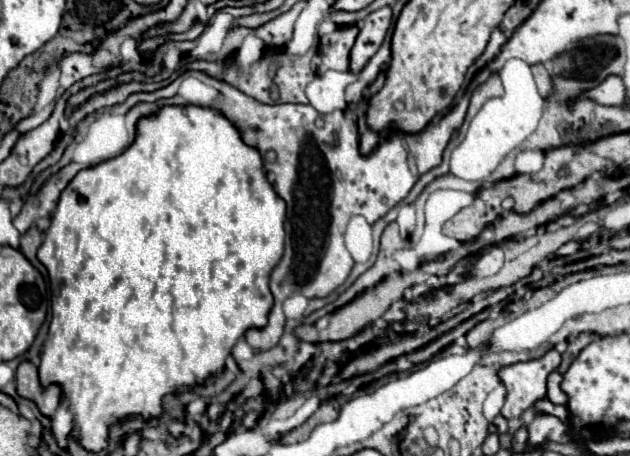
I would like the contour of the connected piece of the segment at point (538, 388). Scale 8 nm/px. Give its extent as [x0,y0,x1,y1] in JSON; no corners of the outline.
[500,350,560,418]

